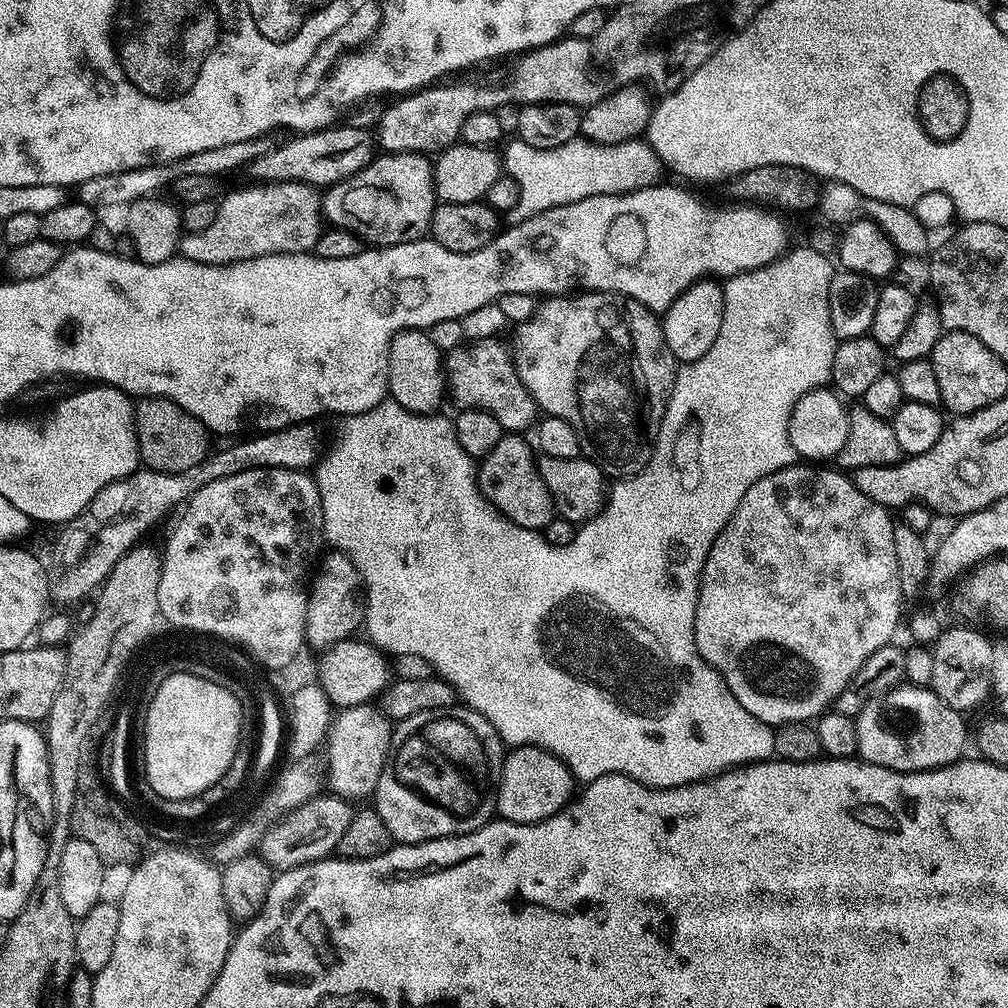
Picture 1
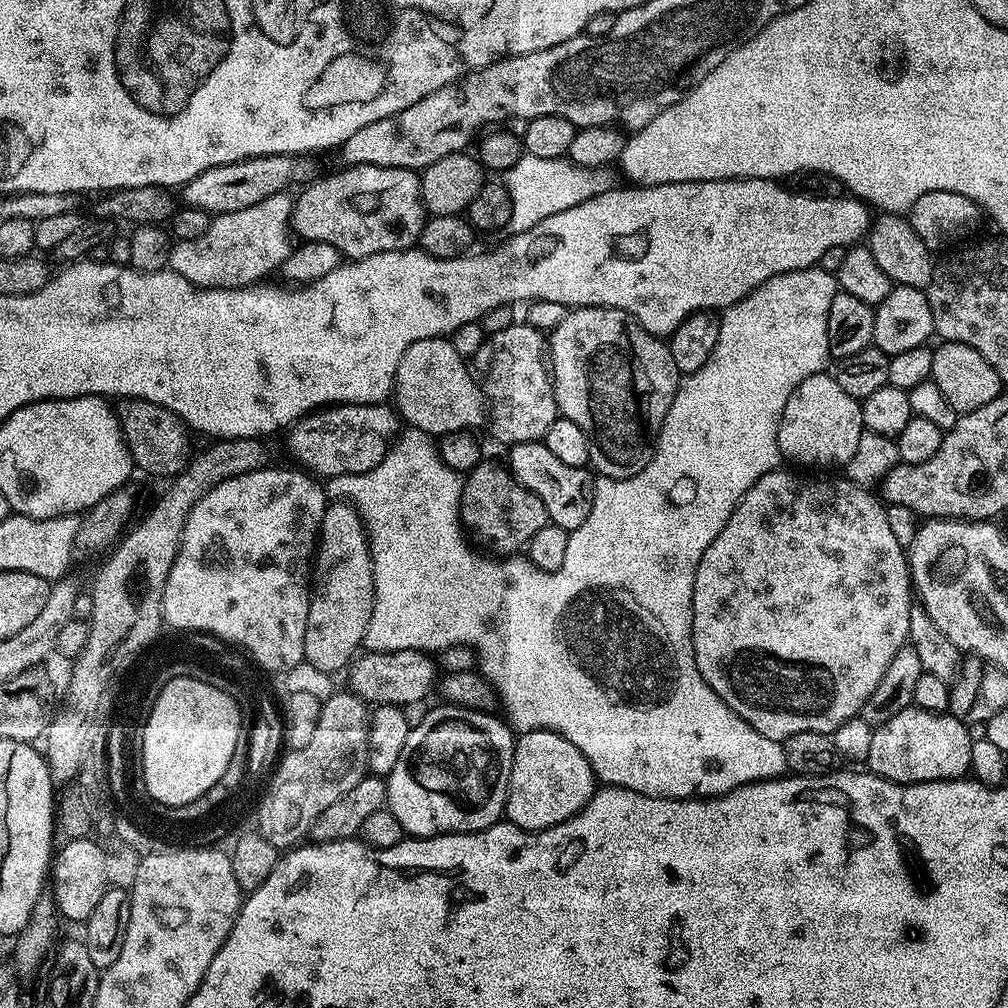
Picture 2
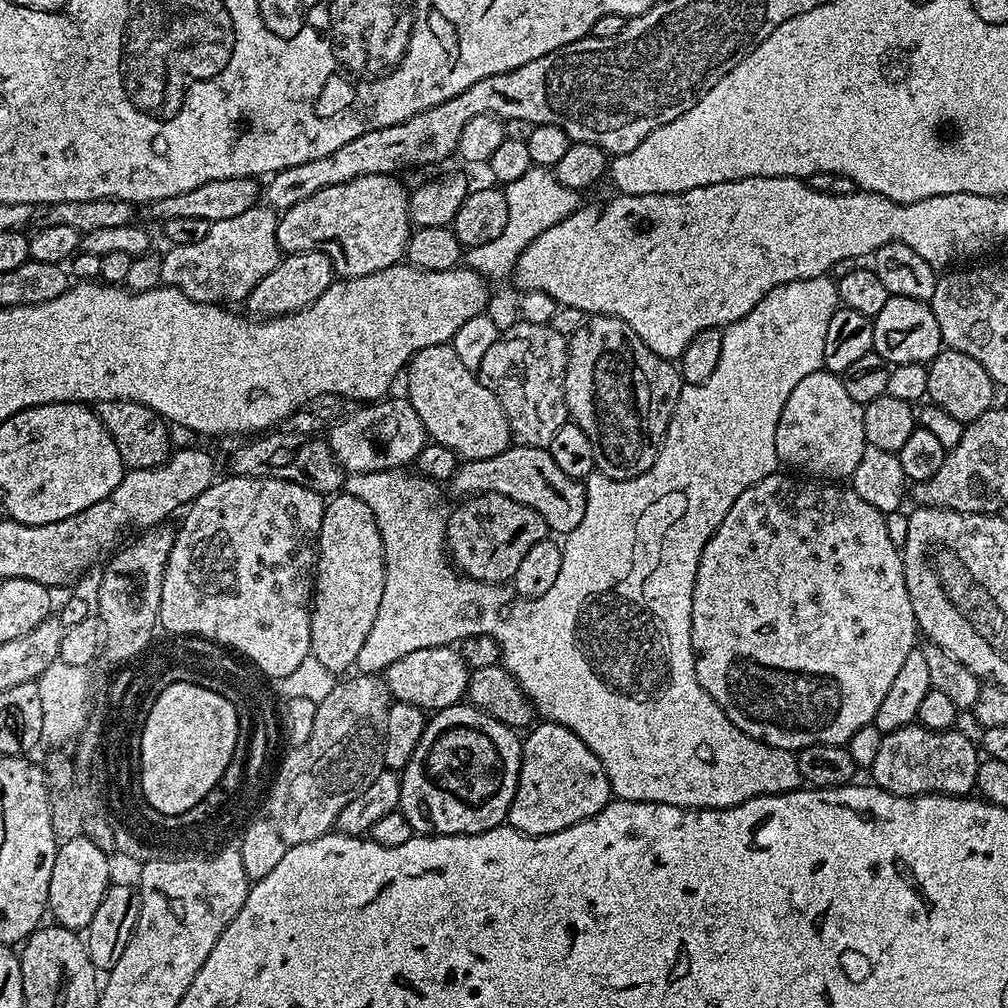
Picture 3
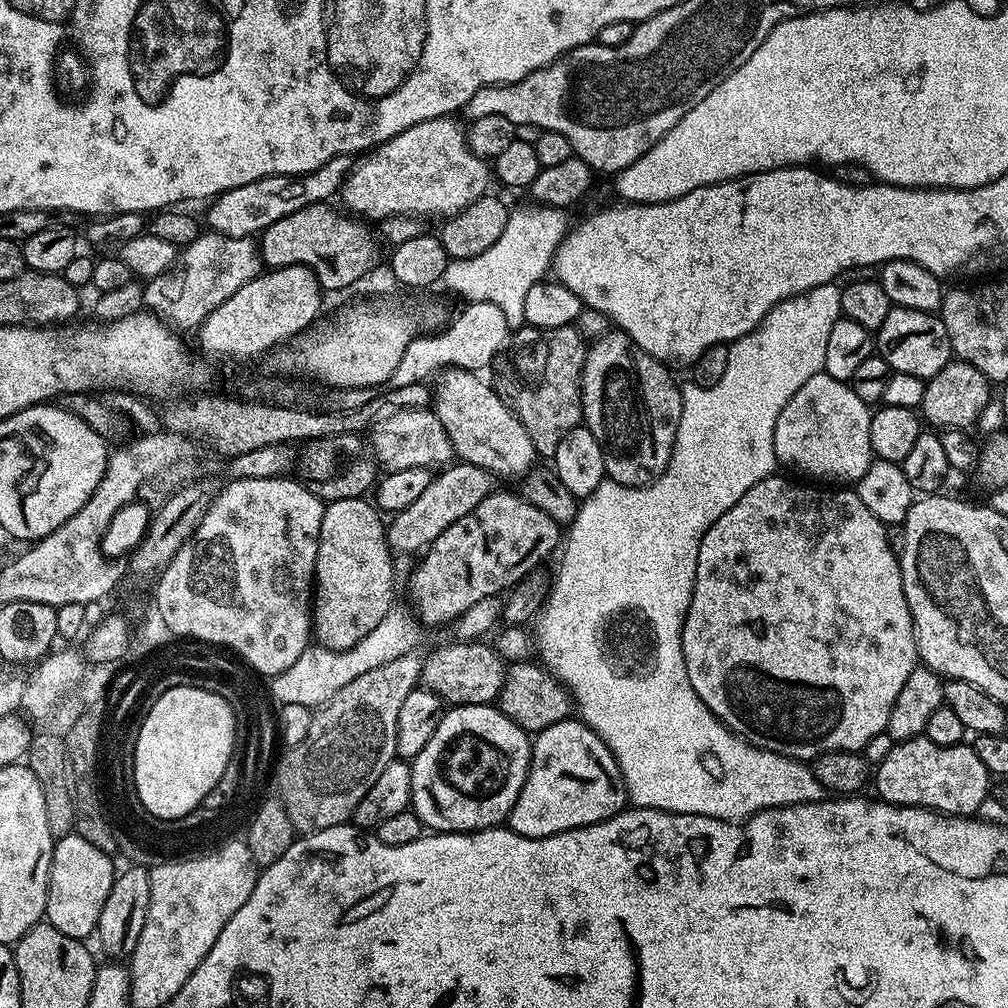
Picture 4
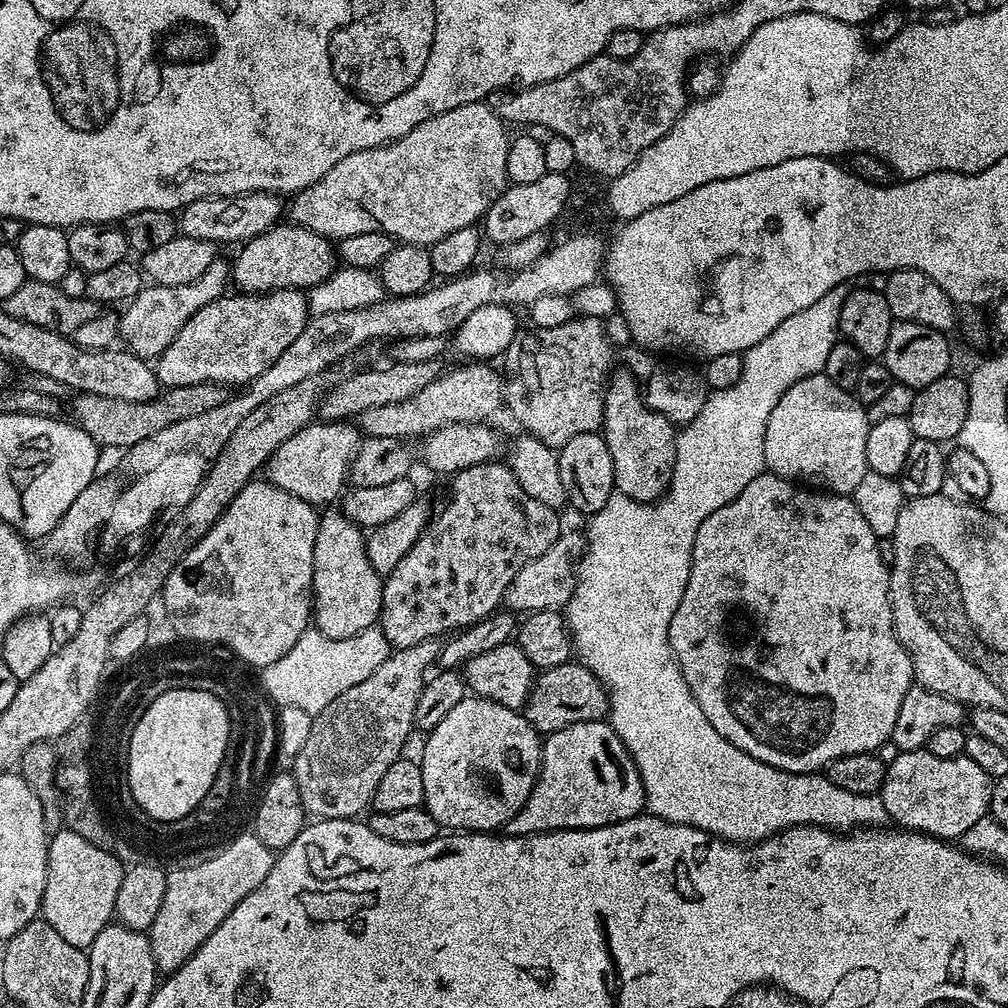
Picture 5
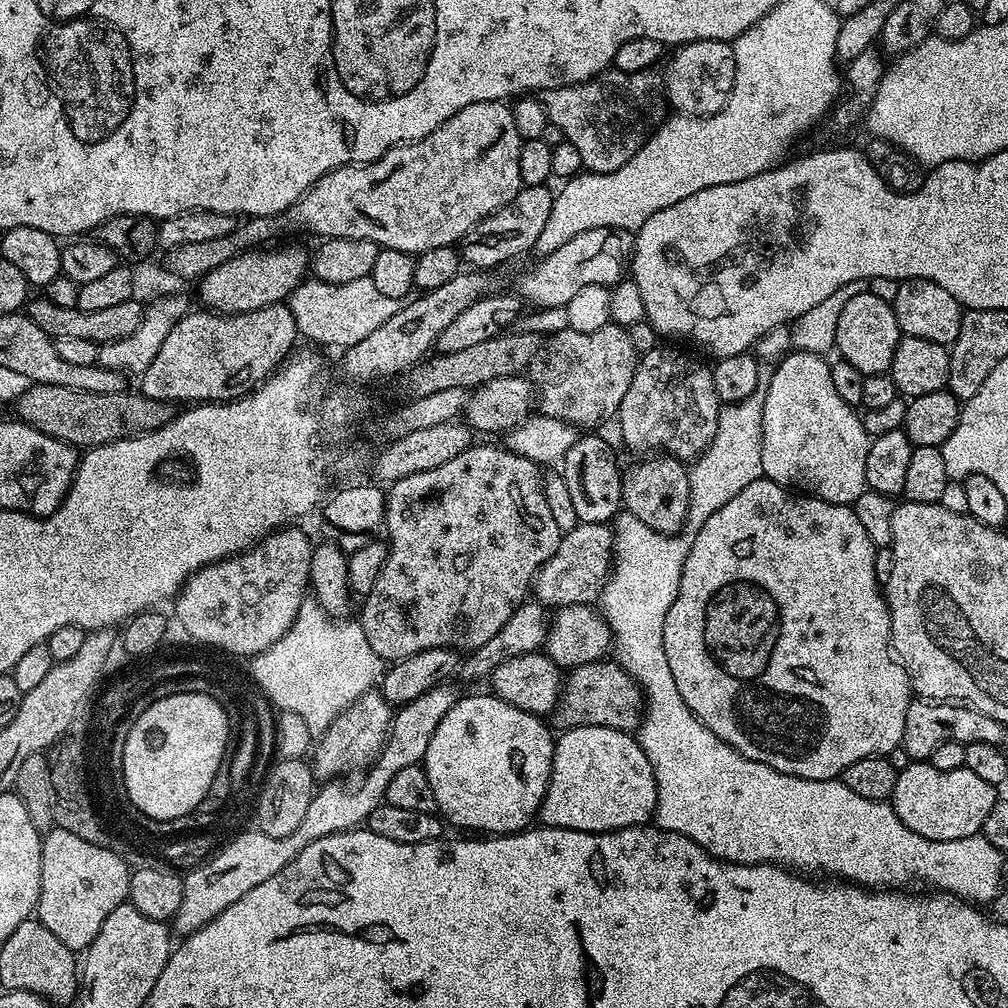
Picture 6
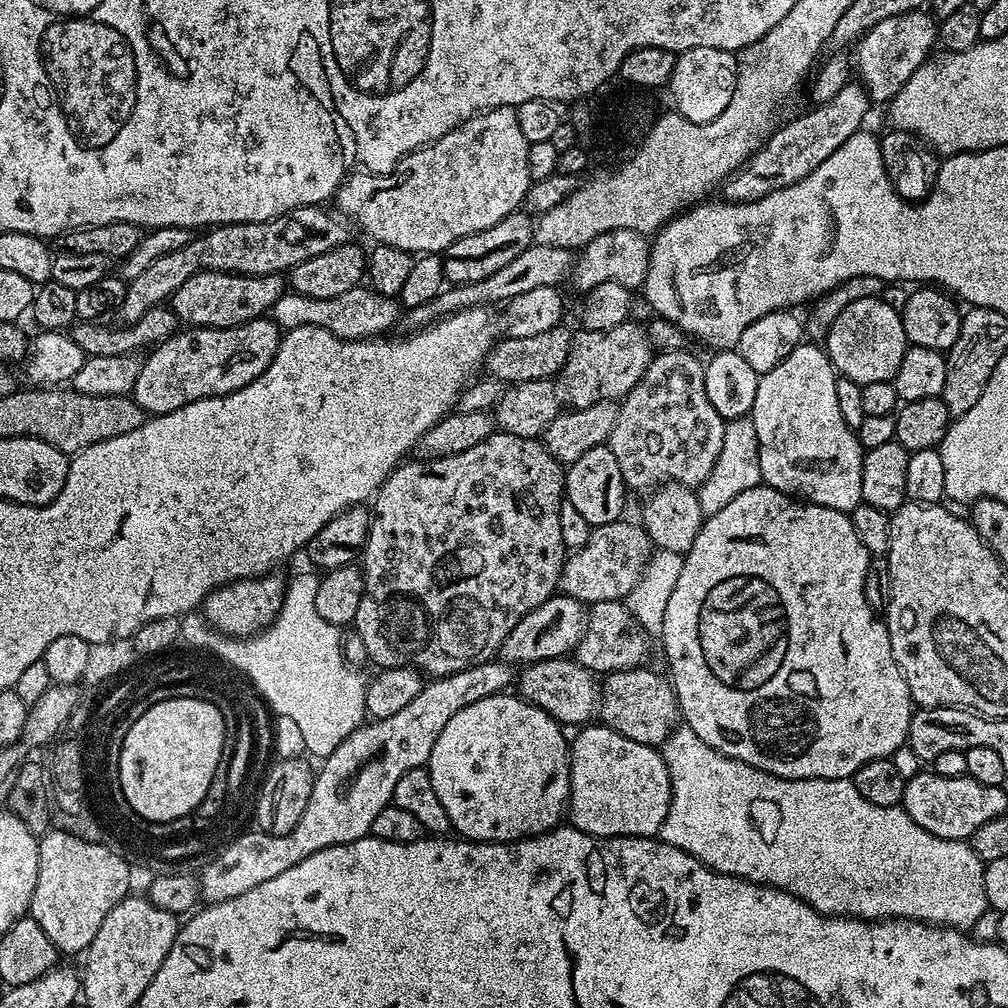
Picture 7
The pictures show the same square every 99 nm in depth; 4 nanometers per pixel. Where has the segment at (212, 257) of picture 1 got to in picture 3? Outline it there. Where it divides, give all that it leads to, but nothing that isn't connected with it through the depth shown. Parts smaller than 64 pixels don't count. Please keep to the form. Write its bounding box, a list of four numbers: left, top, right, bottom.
[160,206,282,306]

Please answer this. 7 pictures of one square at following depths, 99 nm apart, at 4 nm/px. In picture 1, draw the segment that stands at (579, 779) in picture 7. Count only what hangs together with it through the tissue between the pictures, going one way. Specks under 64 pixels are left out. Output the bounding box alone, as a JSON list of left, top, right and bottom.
[496,744,574,824]

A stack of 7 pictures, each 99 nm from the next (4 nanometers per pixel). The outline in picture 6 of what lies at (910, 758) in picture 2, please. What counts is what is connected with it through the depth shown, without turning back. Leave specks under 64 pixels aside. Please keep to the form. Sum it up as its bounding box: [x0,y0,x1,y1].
[890,762,997,840]

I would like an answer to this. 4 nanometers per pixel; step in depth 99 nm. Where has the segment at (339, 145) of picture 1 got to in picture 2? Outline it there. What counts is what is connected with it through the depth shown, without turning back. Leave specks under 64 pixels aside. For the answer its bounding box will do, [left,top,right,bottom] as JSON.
[182,155,313,216]

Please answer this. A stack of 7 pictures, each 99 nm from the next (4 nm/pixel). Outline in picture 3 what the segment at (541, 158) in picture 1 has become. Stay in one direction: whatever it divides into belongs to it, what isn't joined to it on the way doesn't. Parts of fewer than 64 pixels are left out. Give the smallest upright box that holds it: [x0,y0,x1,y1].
[462,167,581,278]

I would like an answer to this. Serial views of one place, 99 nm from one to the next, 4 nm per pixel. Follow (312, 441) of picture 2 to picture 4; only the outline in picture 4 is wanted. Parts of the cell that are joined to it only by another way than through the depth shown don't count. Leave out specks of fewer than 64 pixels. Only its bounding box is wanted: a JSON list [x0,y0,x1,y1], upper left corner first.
[370,407,453,472]

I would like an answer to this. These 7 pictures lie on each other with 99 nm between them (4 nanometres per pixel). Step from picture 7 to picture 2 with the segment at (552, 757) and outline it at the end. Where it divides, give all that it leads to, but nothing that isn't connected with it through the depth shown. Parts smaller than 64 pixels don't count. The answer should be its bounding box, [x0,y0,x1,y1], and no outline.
[386,706,514,838]

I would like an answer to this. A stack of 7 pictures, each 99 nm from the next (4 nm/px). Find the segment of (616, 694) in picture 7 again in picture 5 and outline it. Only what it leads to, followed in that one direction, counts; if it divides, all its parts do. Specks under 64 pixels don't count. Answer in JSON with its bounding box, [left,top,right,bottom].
[524,660,608,736]

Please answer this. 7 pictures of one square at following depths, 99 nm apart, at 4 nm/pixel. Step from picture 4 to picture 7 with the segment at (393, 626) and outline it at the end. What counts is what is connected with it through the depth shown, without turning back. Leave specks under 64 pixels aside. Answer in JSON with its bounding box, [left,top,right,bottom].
[180,571,366,758]

